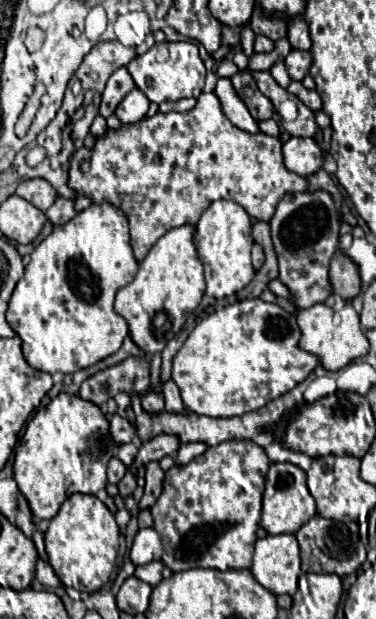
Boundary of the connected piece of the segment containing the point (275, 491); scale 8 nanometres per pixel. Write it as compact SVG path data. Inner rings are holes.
M274 462L266 474L266 490L264 490L264 506L262 506L262 522L260 526L268 534L296 534L296 530L308 522L316 514L314 498L306 486L306 472L290 462Z

